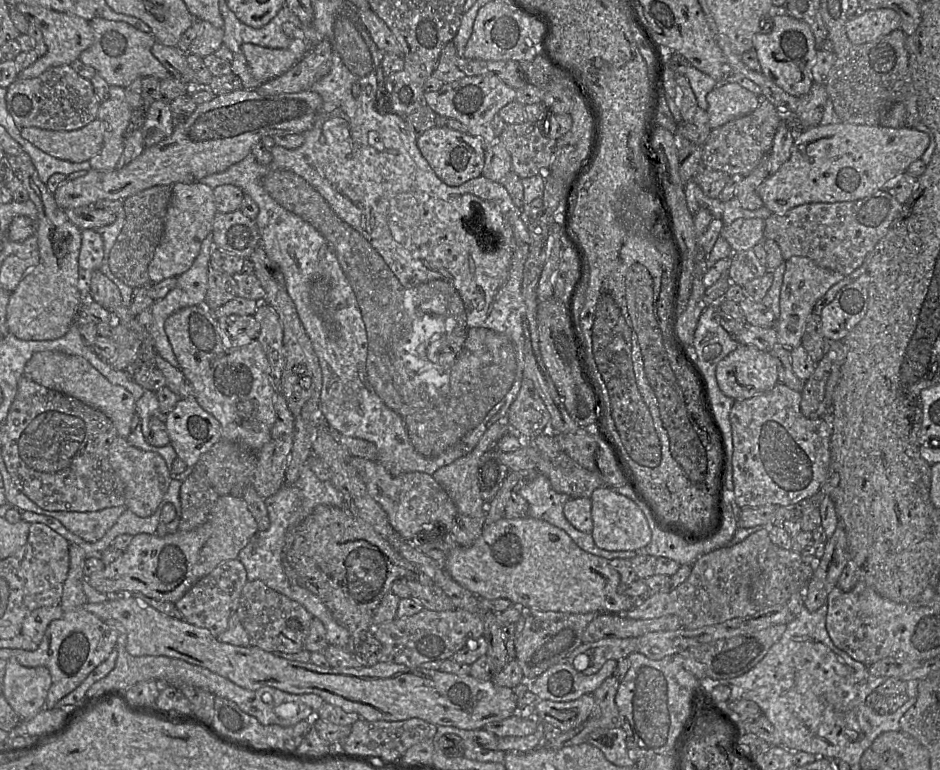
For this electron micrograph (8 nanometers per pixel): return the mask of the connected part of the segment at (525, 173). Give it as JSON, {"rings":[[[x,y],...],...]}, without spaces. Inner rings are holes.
{"rings":[[[536,123],[507,124],[499,140],[511,156],[512,170],[521,179],[549,171],[556,140],[543,135]]]}

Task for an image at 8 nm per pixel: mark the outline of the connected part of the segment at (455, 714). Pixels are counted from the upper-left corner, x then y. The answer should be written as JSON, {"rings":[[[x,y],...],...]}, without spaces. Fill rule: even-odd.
{"rings":[[[124,595],[101,603],[87,602],[84,608],[103,621],[120,622],[127,632],[126,649],[133,656],[166,656],[184,660],[248,690],[273,687],[290,694],[316,694],[326,703],[345,712],[355,712],[361,719],[370,722],[419,718],[436,726],[475,730],[518,712],[513,689],[498,686],[492,680],[479,681],[471,675],[459,676],[391,662],[379,661],[371,667],[334,668],[287,660],[257,646],[220,642],[207,629],[159,612],[135,595]]]}

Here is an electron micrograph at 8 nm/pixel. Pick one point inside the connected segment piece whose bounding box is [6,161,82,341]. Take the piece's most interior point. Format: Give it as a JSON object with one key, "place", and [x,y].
{"place":[44,305]}

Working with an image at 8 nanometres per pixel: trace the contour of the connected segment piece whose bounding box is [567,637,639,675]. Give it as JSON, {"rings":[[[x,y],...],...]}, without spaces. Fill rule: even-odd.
{"rings":[[[608,637],[596,642],[582,643],[568,657],[567,662],[577,671],[592,675],[597,673],[606,661],[627,658],[631,653],[638,651],[638,647],[639,638]],[[586,655],[592,657],[592,666],[585,663]]]}

